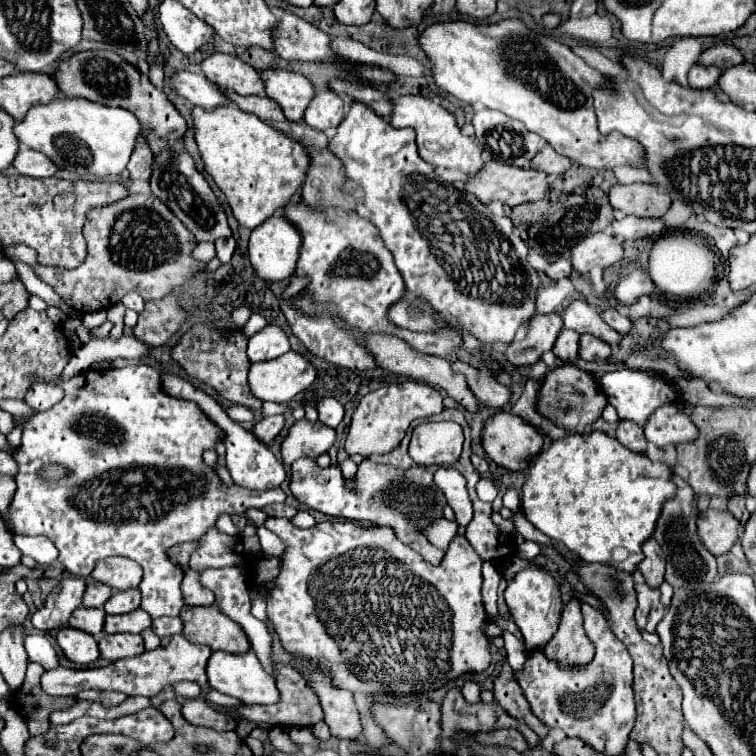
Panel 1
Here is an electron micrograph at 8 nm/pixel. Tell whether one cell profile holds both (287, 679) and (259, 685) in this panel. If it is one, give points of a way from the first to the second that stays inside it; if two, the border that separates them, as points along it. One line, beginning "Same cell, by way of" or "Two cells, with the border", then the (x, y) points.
Two cells, with the border (242, 704), (272, 705), (279, 703), (280, 693), (277, 689), (275, 679)

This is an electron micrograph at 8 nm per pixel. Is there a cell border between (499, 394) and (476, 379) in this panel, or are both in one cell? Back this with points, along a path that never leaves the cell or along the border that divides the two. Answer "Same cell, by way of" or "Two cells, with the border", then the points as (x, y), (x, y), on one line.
Same cell, by way of (483, 391)

